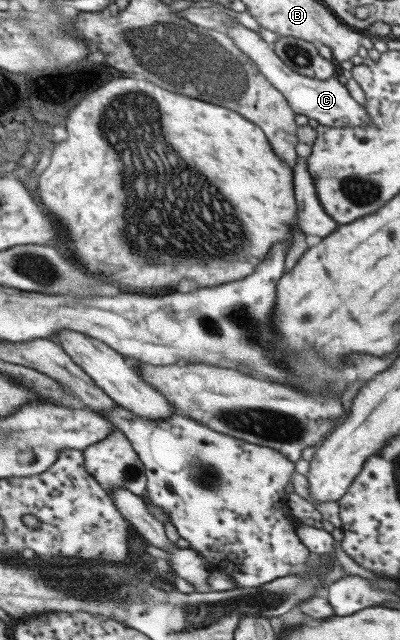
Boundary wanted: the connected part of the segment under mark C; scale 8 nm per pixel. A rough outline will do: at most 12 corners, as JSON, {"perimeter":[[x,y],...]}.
{"perimeter":[[223,32],[283,95],[294,114],[324,127],[364,126],[370,116],[335,77],[285,66],[258,33]]}

